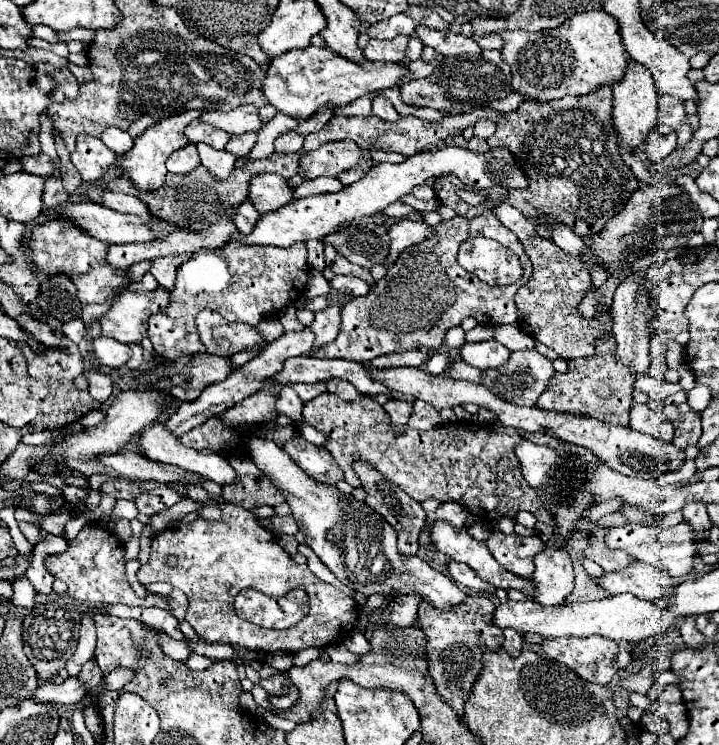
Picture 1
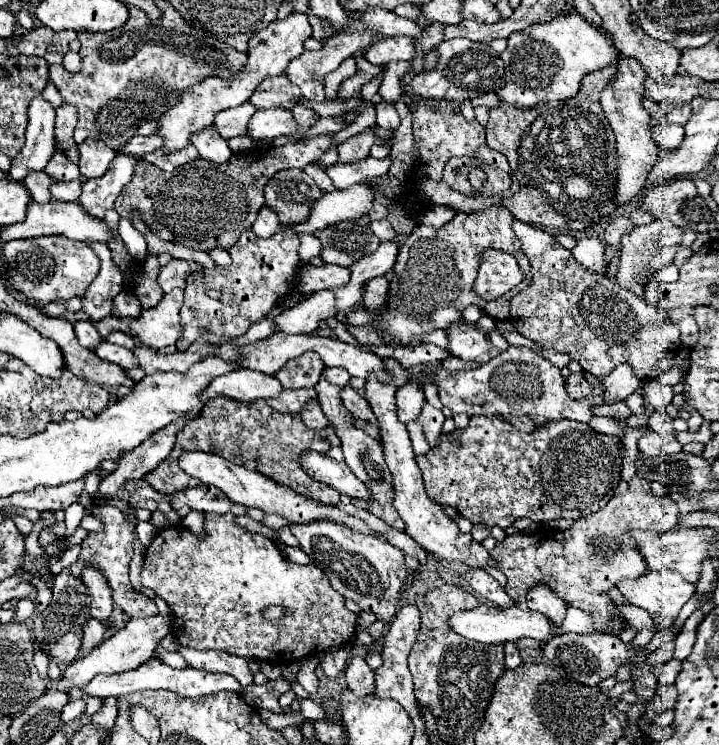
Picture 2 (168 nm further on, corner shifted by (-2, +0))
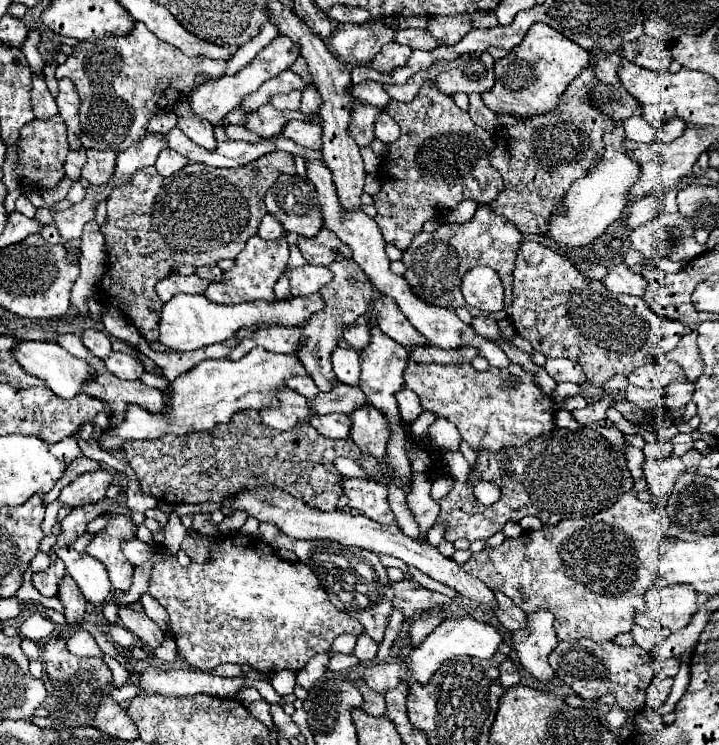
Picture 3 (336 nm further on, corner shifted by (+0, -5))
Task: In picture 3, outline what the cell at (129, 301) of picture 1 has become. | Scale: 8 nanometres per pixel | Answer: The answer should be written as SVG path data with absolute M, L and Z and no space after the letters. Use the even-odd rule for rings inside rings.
M175 294L161 312L159 320L159 342L175 352L187 352L187 350L197 350L215 342L223 342L231 338L239 328L245 326L261 326L261 324L283 324L283 326L301 326L305 320L311 318L317 310L323 308L323 300L317 294L311 296L299 296L299 298L289 298L289 300L277 300L277 302L245 302L245 304L235 304L235 306L221 306L205 296L193 296L193 294Z

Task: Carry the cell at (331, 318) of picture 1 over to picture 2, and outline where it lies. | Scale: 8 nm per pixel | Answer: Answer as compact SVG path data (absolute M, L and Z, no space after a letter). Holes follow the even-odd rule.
M301 355L301 359L293 359L293 363L281 367L275 377L285 389L315 387L323 369L325 365L321 363L321 359L317 359L317 355Z

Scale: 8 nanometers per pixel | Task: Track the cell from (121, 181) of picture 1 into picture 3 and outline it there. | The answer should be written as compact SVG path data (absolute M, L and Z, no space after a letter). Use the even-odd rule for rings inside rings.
M271 152L261 156L259 160L239 166L239 168L211 168L207 164L189 162L183 170L163 178L157 174L153 166L141 168L123 188L111 192L107 200L107 224L101 226L107 242L109 254L109 268L99 282L97 300L105 306L119 308L141 336L147 342L157 340L157 324L161 316L163 302L155 292L155 284L171 274L173 266L191 264L191 266L215 266L223 258L235 258L243 248L245 242L257 234L261 218L267 214L263 196L281 174L295 174L295 158L289 152Z

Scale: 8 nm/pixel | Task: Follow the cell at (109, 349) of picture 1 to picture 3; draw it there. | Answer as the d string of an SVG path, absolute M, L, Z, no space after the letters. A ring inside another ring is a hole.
M111 352L105 358L105 366L111 374L115 374L123 380L137 380L141 376L141 372L145 370L139 360L131 358L129 354L123 354L123 352Z

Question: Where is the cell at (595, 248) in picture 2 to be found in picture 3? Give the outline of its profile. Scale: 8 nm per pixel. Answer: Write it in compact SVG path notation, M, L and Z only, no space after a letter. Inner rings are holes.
M607 262L607 276L601 280L609 292L615 294L631 294L631 296L643 296L645 292L645 280L643 276L635 274L625 264Z

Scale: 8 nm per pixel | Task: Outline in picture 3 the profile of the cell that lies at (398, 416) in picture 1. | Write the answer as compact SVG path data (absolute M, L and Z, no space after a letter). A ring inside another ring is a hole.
M409 388L397 392L397 402L399 402L399 412L401 412L401 418L405 424L411 424L417 420L417 416L423 412L421 404L419 404L419 398L415 396L415 392L411 392Z

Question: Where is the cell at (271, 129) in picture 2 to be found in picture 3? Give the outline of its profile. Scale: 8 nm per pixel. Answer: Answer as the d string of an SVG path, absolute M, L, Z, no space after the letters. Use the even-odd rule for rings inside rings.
M291 120L283 126L281 132L285 138L311 148L311 150L319 150L321 148L321 128L319 124L311 124L311 122L301 122L301 120Z

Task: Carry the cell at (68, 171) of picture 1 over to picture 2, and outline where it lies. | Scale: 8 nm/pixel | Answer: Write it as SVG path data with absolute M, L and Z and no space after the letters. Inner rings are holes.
M61 103L61 107L57 107L55 139L61 147L61 151L77 163L79 161L79 149L77 149L77 143L73 141L75 125L77 125L77 109L69 103Z

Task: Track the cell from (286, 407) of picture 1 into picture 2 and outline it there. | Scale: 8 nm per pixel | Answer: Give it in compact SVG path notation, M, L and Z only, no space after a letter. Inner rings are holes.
M315 399L309 401L309 403L303 407L301 417L303 417L305 425L311 427L311 429L323 429L323 427L329 425L329 421L325 419L325 413L323 413L319 401L315 401Z

